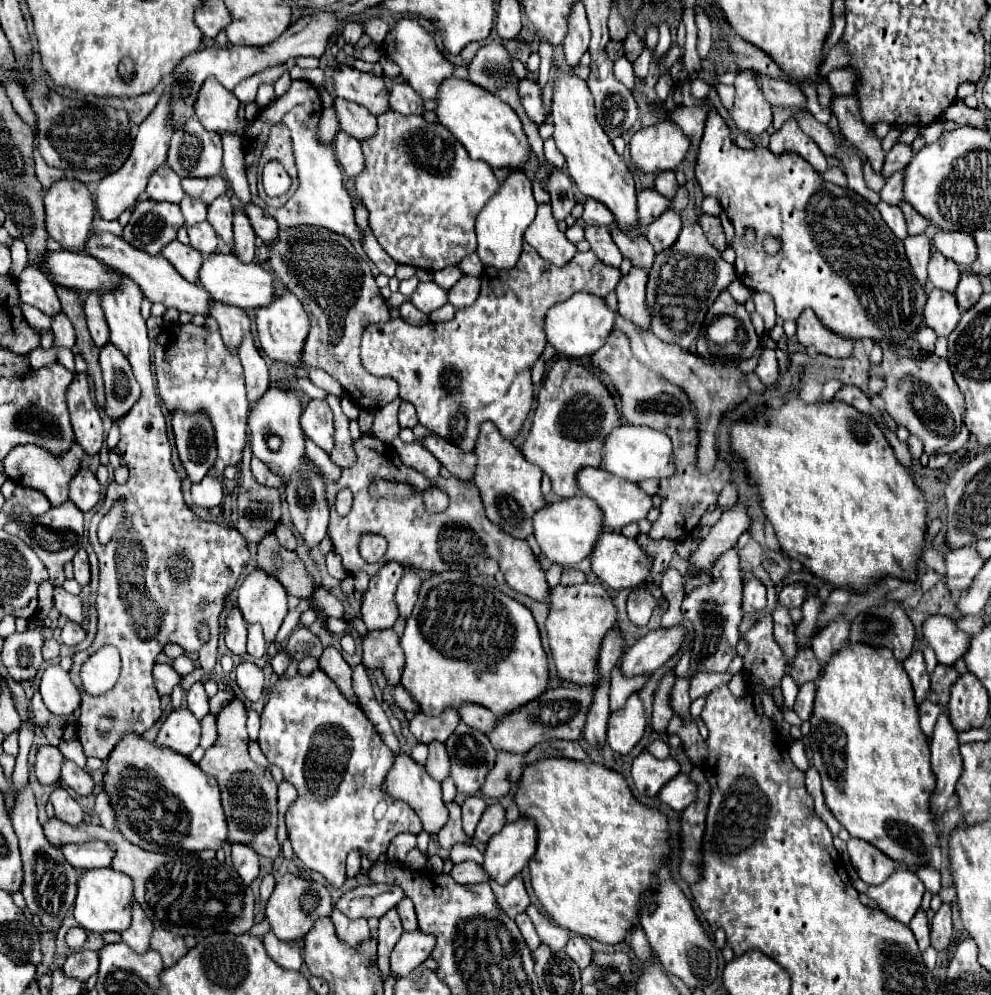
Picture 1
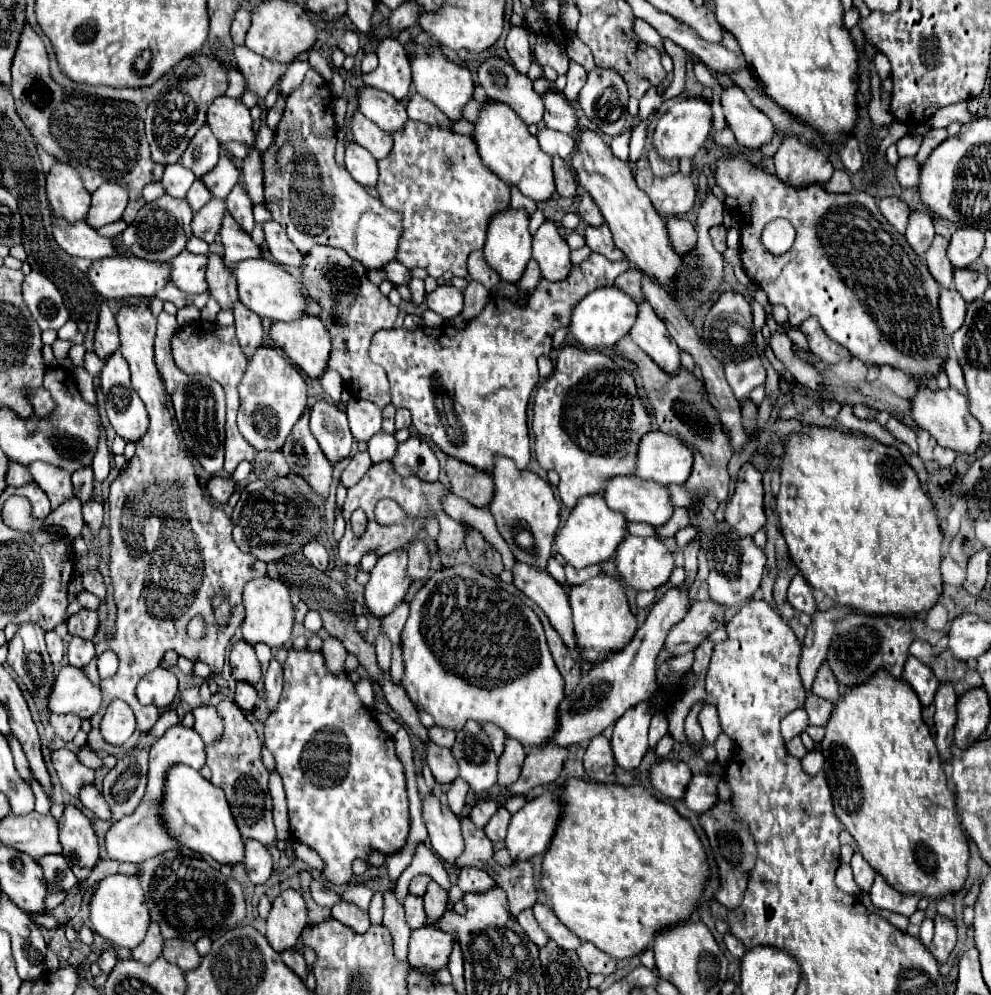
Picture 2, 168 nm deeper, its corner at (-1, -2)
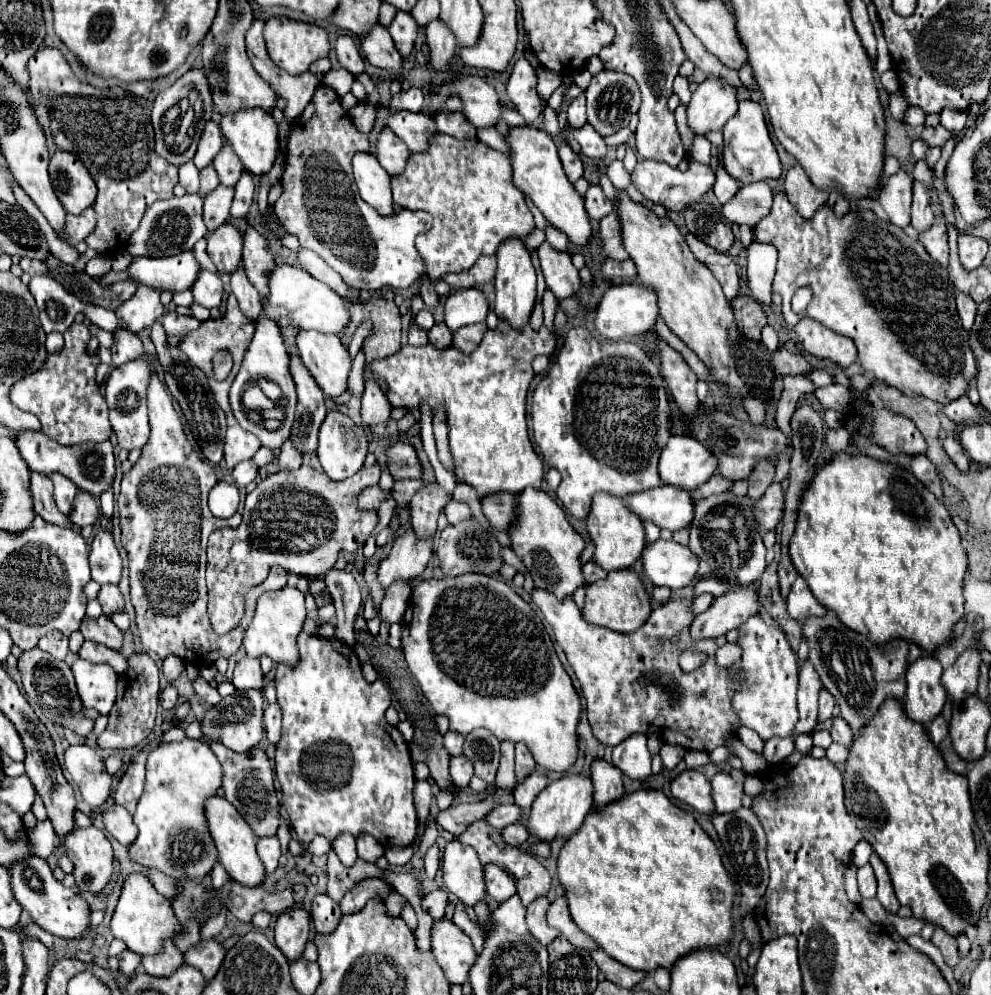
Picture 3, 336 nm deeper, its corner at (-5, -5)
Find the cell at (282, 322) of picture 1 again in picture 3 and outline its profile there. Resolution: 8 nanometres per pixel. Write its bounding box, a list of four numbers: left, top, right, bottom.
[296,331,352,397]

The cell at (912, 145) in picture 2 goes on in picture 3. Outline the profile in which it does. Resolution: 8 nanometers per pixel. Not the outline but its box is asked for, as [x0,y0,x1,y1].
[922,125,952,147]

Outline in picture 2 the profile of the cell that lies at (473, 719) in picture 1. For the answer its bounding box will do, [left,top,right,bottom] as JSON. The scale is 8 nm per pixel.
[482,724,506,756]

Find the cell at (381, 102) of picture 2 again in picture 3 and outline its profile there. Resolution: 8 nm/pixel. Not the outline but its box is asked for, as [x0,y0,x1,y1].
[388,111,438,153]

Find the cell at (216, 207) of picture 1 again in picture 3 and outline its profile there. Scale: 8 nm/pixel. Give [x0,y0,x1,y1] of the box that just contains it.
[242,227,276,297]

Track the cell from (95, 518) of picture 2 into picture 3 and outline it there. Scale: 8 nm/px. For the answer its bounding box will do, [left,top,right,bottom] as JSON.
[90,531,122,585]

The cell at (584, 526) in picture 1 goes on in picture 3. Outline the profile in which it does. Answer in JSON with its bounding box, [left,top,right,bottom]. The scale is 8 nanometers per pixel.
[586,493,646,571]

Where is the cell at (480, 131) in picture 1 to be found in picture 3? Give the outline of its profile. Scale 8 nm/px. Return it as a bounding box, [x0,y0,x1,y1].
[506,127,592,247]

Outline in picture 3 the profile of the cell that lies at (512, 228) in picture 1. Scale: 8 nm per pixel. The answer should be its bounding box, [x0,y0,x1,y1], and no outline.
[494,239,536,329]

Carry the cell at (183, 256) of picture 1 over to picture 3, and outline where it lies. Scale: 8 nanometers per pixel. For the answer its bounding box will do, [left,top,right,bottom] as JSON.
[192,271,224,309]

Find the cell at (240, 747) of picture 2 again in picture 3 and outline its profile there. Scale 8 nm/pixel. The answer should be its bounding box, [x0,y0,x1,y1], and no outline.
[210,743,280,837]

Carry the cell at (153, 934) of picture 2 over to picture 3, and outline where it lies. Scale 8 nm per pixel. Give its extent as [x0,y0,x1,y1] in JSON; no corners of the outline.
[142,943,184,977]

